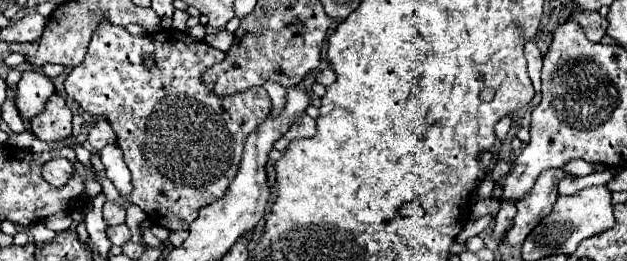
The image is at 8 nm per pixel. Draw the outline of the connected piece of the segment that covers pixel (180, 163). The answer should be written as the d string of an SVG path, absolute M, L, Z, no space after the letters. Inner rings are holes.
M101 19L93 33L85 59L81 61L81 65L73 67L65 81L65 93L73 101L77 101L89 115L105 117L105 121L117 133L117 145L123 151L123 161L131 171L131 183L135 191L131 191L127 199L120 196L118 203L104 204L103 218L107 226L124 224L125 211L131 203L143 205L147 217L159 227L165 227L169 231L189 229L189 225L197 219L201 207L219 201L227 193L227 187L231 179L235 179L241 163L243 143L247 135L267 119L271 99L263 87L253 87L251 91L243 91L243 95L233 95L231 99L215 99L215 95L209 95L207 87L199 83L199 75L211 63L219 63L219 59L223 59L221 51L209 47L205 41L195 41L185 31L167 29L135 37L129 35L125 27L115 27L107 19ZM145 51L151 51L157 57L157 65L151 71L143 65Z

